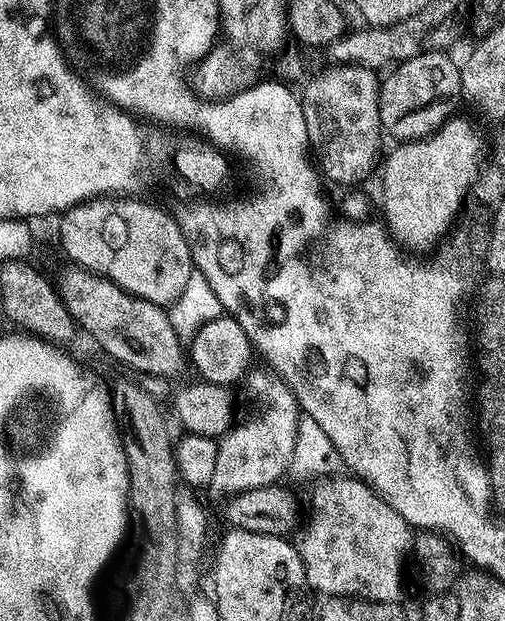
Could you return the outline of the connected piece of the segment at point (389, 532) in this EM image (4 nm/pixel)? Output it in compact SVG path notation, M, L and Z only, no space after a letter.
M321 479L312 492L312 517L308 520L304 537L298 540L308 587L313 593L324 592L325 597L350 596L395 604L404 592L404 559L410 556L410 525L363 480L344 479Z

